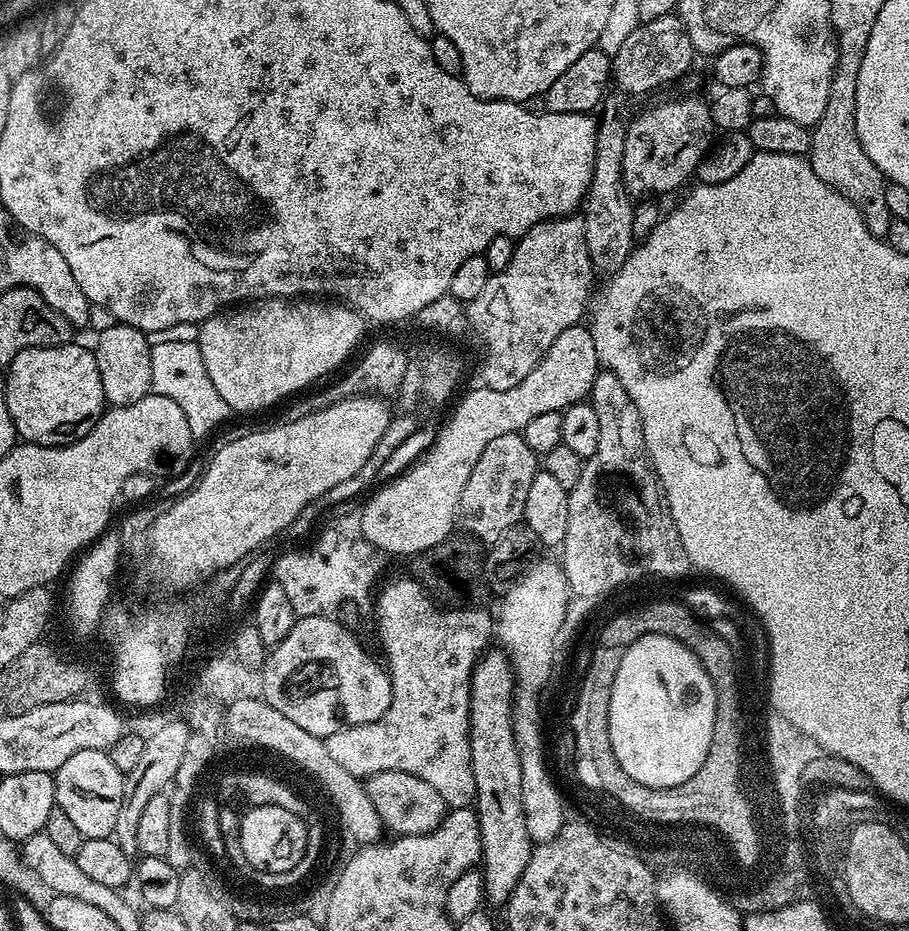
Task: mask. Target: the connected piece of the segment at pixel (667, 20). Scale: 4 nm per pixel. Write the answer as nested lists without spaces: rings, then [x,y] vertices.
[[[679,15],[663,16],[645,20],[622,42],[618,54],[612,57],[612,80],[621,93],[635,98],[643,92],[652,92],[663,84],[672,84],[679,76],[688,72],[692,64],[694,49],[690,34],[682,26]]]

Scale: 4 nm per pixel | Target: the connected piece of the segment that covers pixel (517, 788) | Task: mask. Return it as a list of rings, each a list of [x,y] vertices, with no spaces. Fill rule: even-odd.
[[[488,650],[476,662],[476,668],[472,671],[472,685],[470,686],[470,716],[472,726],[470,728],[470,748],[472,750],[472,769],[474,770],[474,780],[476,782],[476,798],[474,807],[476,815],[480,818],[480,840],[484,844],[482,853],[482,875],[484,878],[484,899],[490,905],[507,905],[508,899],[514,894],[518,882],[522,878],[522,872],[526,870],[526,862],[530,862],[534,841],[530,838],[530,830],[526,830],[526,810],[522,810],[522,762],[518,754],[518,746],[514,738],[514,726],[512,725],[512,697],[516,694],[516,674],[512,671],[512,662],[508,658],[508,653],[503,650]]]

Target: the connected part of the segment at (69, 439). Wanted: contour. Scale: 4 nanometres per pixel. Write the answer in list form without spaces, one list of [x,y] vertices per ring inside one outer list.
[[[79,342],[54,346],[53,348],[31,348],[22,350],[7,365],[8,377],[4,380],[2,394],[10,410],[10,418],[16,427],[16,435],[21,441],[42,446],[66,446],[86,438],[90,430],[99,422],[106,411],[106,401],[102,394],[102,378],[98,374],[98,362],[91,347],[83,348]]]

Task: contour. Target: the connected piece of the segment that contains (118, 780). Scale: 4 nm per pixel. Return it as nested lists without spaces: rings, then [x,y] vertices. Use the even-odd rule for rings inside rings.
[[[98,749],[80,750],[67,758],[54,773],[56,782],[56,807],[71,818],[74,826],[82,830],[85,840],[111,837],[115,822],[126,797],[125,773],[114,766],[111,755]]]

